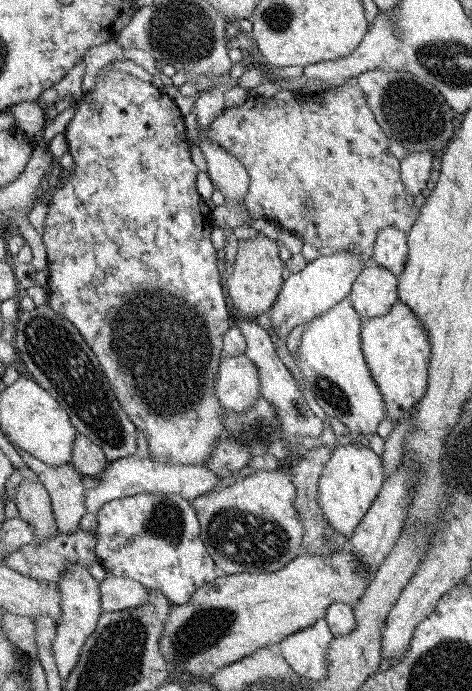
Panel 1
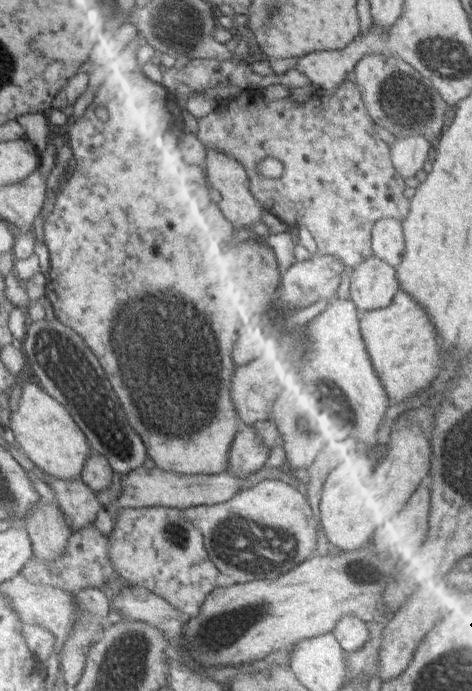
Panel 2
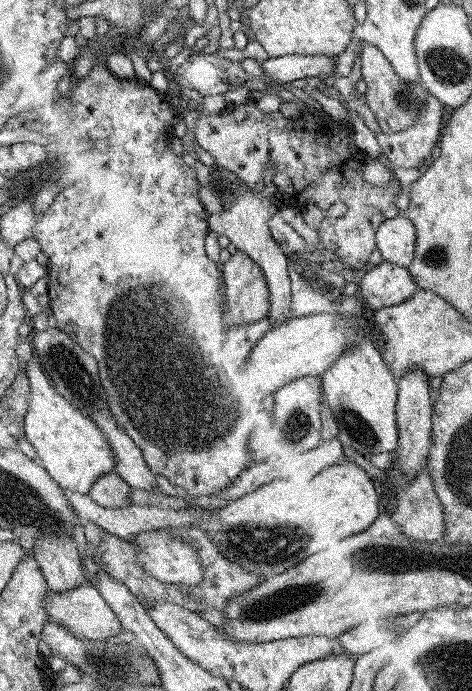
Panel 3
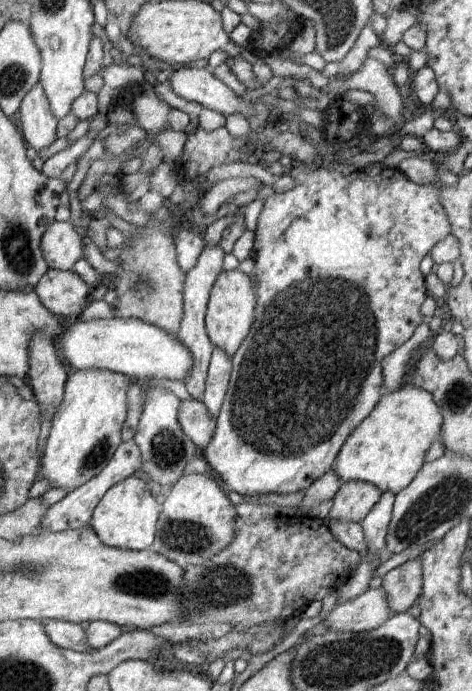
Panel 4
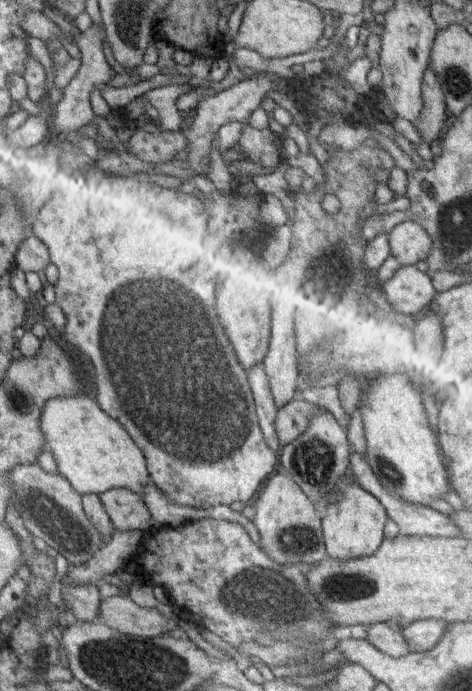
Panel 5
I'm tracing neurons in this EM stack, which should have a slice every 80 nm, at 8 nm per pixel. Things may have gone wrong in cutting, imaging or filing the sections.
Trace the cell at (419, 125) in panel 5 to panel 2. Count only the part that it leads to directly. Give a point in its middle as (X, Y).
(409, 154)

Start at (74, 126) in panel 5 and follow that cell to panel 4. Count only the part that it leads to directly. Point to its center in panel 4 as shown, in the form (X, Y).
(372, 76)

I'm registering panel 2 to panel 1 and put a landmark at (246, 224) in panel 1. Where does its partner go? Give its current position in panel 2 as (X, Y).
(240, 217)

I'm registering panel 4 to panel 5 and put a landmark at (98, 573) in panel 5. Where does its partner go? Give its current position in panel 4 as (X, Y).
(379, 570)

